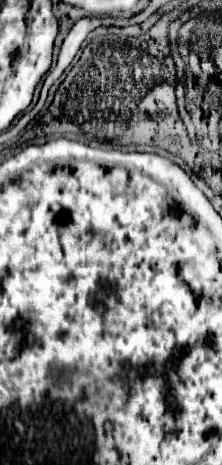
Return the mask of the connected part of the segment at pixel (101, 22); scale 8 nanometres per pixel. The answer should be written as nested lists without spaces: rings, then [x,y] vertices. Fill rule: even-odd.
[[[84,17],[84,19],[80,19],[70,29],[70,33],[66,35],[66,39],[64,39],[64,43],[62,43],[60,49],[76,49],[76,53],[78,53],[80,45],[88,37],[88,33],[92,33],[96,27],[104,27],[104,25],[108,25],[106,19],[98,19],[98,17]]]

